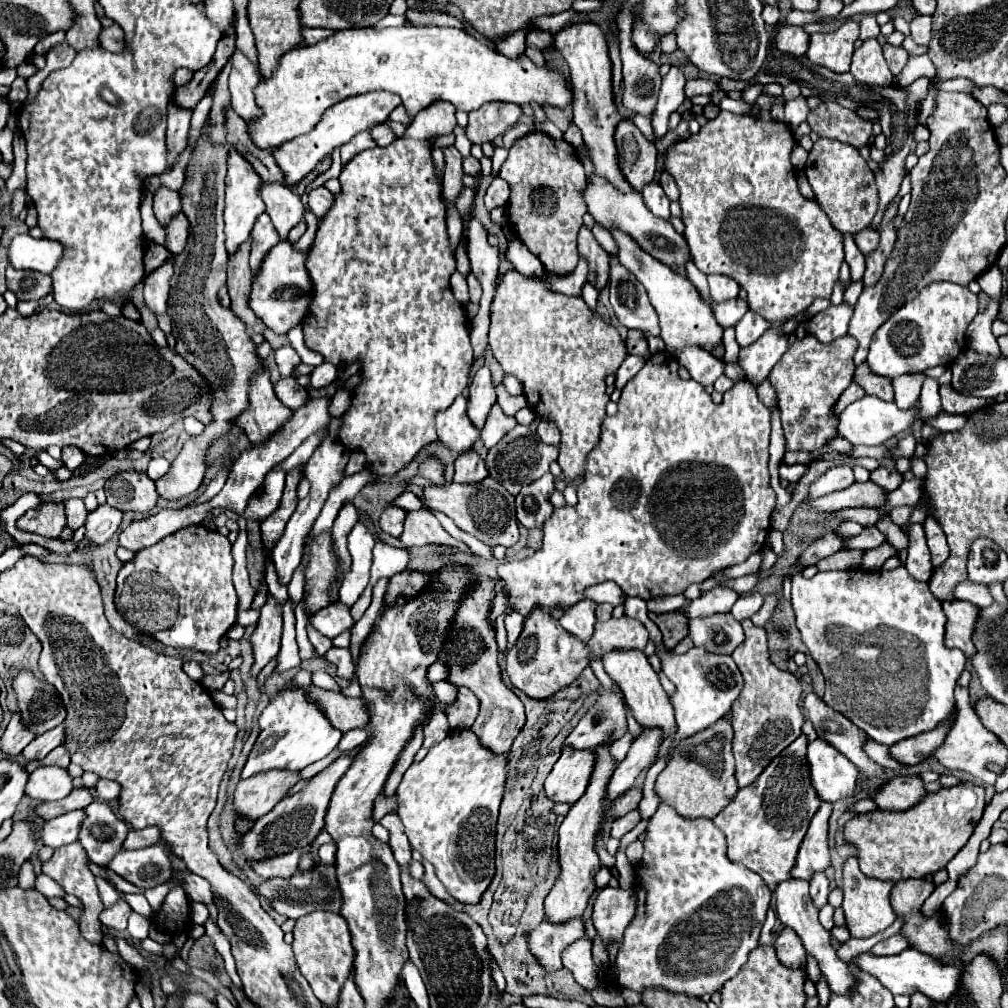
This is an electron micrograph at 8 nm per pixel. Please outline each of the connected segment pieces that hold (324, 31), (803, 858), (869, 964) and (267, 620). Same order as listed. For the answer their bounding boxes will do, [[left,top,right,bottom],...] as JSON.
[[301,28,335,46],[791,802,831,880],[851,948,961,1002],[249,596,283,676]]

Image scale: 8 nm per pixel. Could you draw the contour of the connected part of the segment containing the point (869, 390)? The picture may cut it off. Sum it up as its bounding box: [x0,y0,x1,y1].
[853,362,893,402]

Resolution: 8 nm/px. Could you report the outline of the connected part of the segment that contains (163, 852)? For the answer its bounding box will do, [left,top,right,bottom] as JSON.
[109,844,175,890]

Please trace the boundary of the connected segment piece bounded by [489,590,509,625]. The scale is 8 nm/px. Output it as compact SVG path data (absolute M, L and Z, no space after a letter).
M503 590L496 594L496 597L493 601L489 620L492 625L495 625L496 618L503 614L506 608L508 607L508 599L507 594Z

